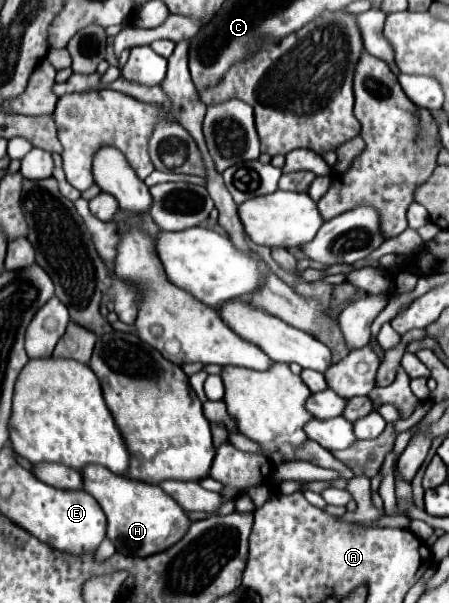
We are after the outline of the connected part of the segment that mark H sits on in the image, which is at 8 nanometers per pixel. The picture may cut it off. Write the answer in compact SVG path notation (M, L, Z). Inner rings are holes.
M91 465L91 469L83 469L81 477L83 477L83 491L93 495L95 501L101 505L101 509L107 517L107 537L113 541L113 545L117 547L119 553L149 557L163 549L169 549L171 545L175 545L175 541L179 541L187 533L191 521L187 519L187 515L179 507L179 503L173 497L169 497L167 493L163 493L159 485L143 485L143 481L131 481L129 477L119 477L99 465Z

